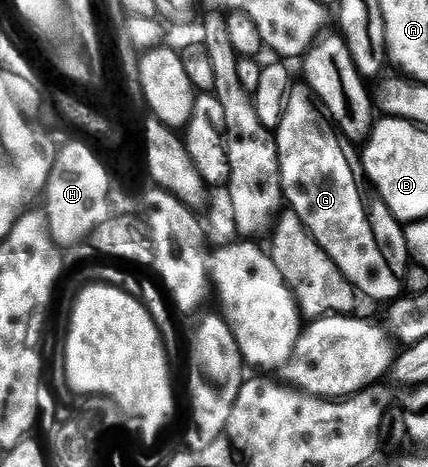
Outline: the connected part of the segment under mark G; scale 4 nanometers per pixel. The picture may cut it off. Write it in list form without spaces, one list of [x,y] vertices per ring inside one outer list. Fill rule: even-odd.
[[[298,83],[291,88],[276,136],[285,204],[306,224],[316,243],[320,243],[332,263],[340,267],[342,274],[363,298],[371,297],[385,303],[399,300],[404,293],[401,278],[399,281],[378,246],[358,191],[354,169],[350,166],[350,157],[346,154],[347,146],[309,85]]]

